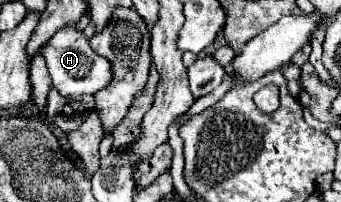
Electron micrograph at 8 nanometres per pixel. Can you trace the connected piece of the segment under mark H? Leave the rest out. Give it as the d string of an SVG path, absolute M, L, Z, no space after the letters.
M73 23L57 31L41 47L41 55L45 57L53 85L61 95L95 95L111 81L111 63L107 63L107 59L101 59L101 55L95 55L95 51L91 51L89 41L83 37L83 33L75 31Z

